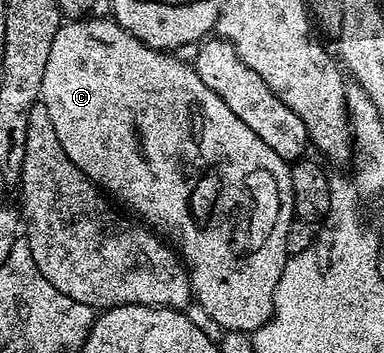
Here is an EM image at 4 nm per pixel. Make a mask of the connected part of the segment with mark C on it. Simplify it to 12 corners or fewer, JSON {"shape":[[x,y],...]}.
{"shape":[[68,20],[40,97],[221,331],[272,321],[290,166],[195,68]]}

